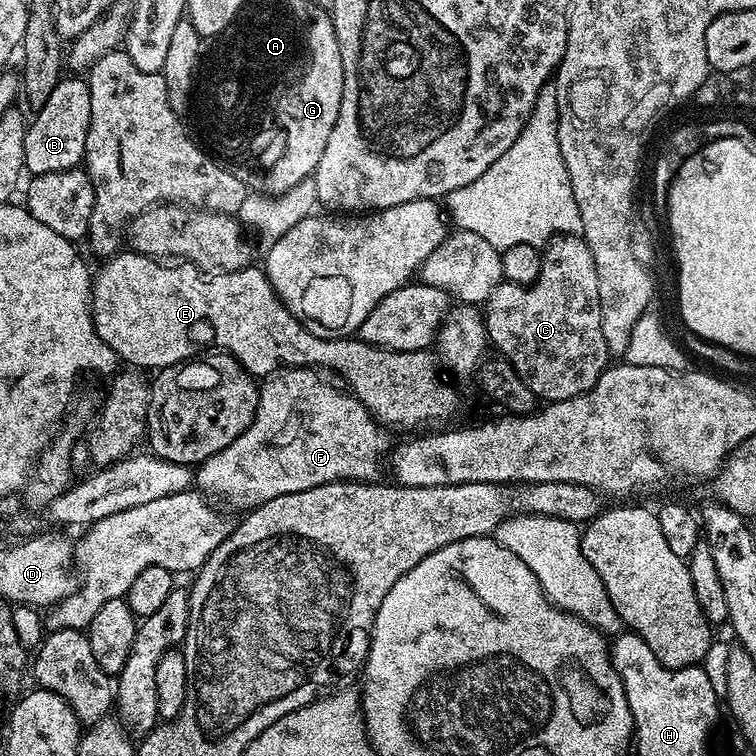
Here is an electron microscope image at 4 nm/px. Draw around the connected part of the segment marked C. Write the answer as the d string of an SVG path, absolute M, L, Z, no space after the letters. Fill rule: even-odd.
M561 234L549 240L536 280L527 286L501 282L482 311L491 347L512 363L541 401L555 402L589 392L609 367L606 338L602 338L598 270L583 235Z

